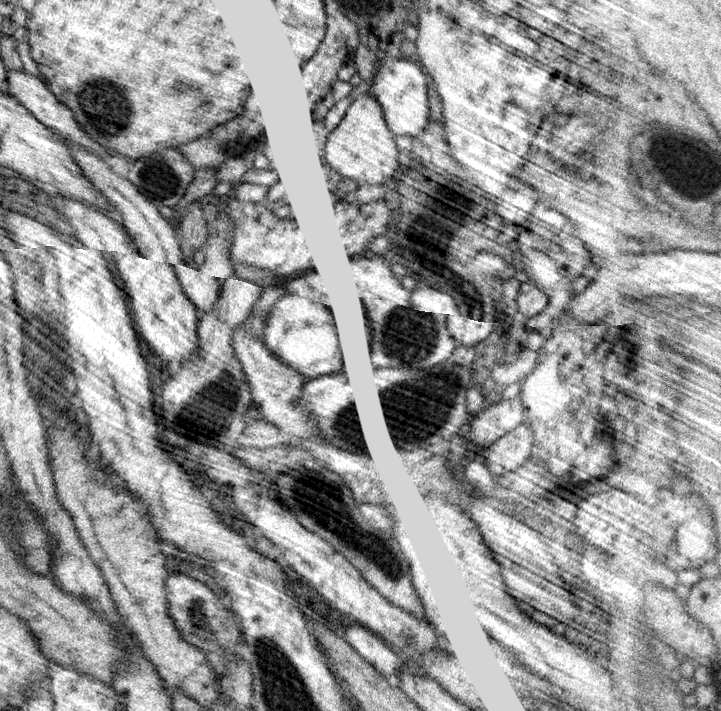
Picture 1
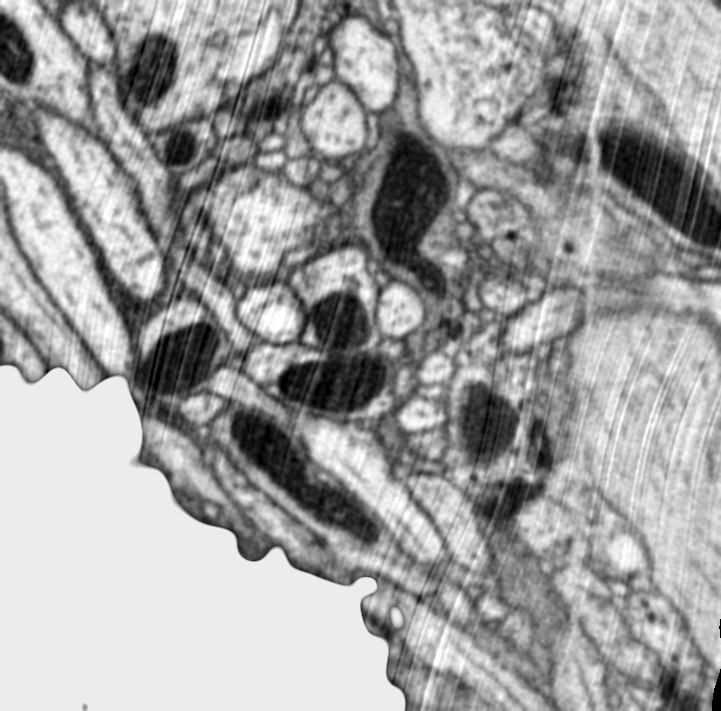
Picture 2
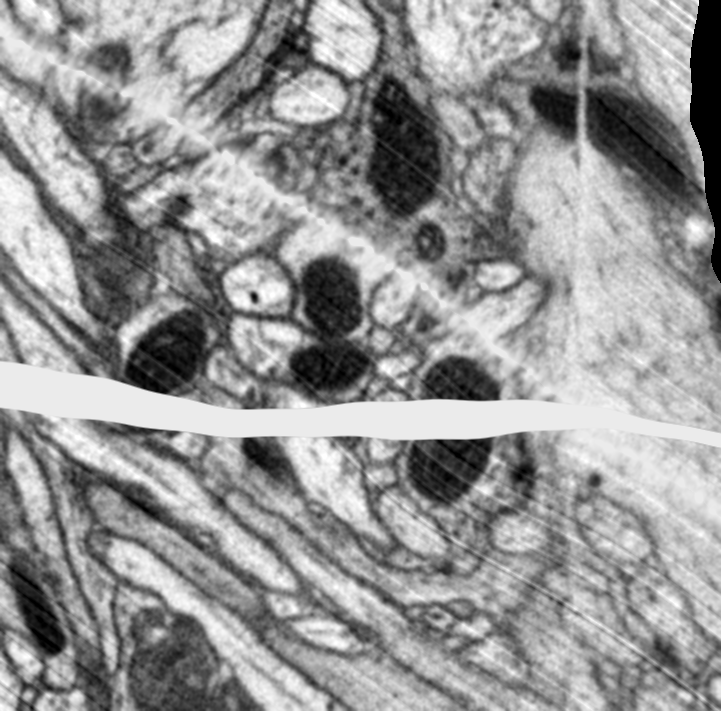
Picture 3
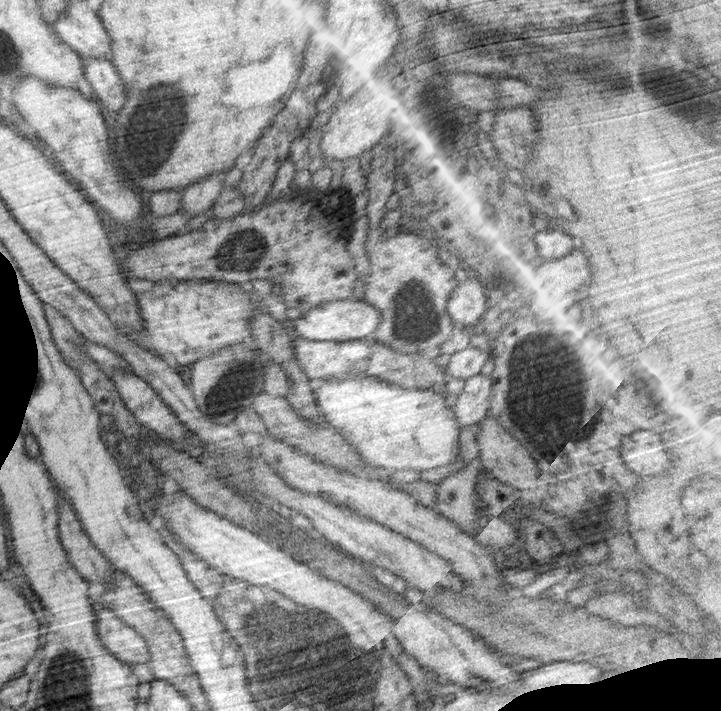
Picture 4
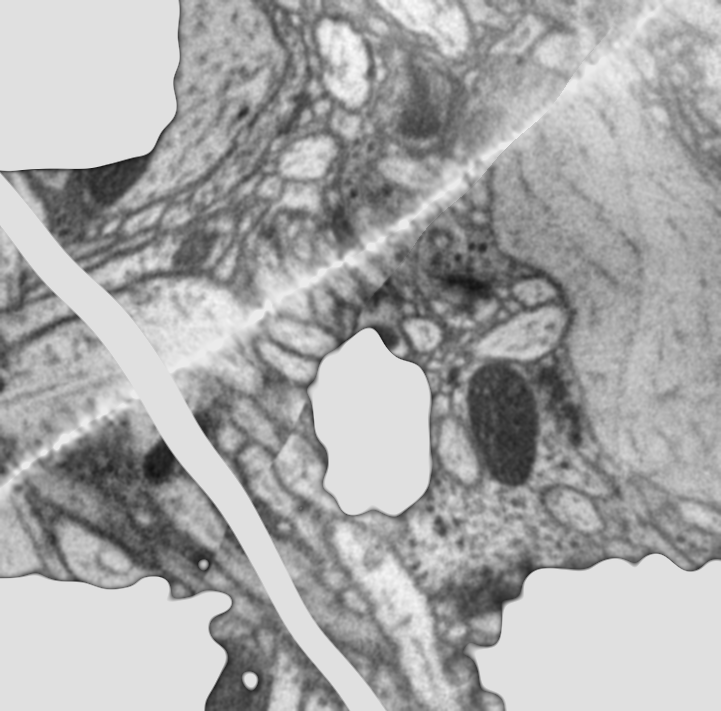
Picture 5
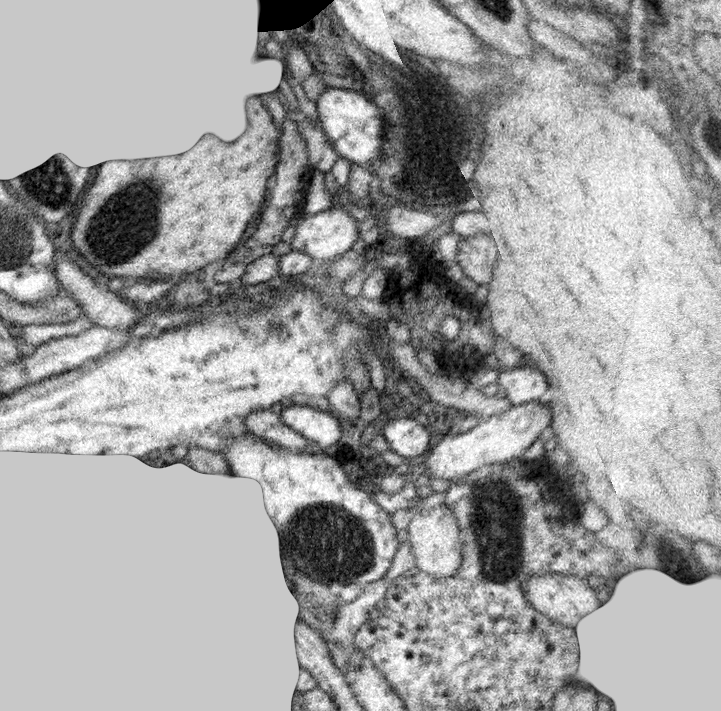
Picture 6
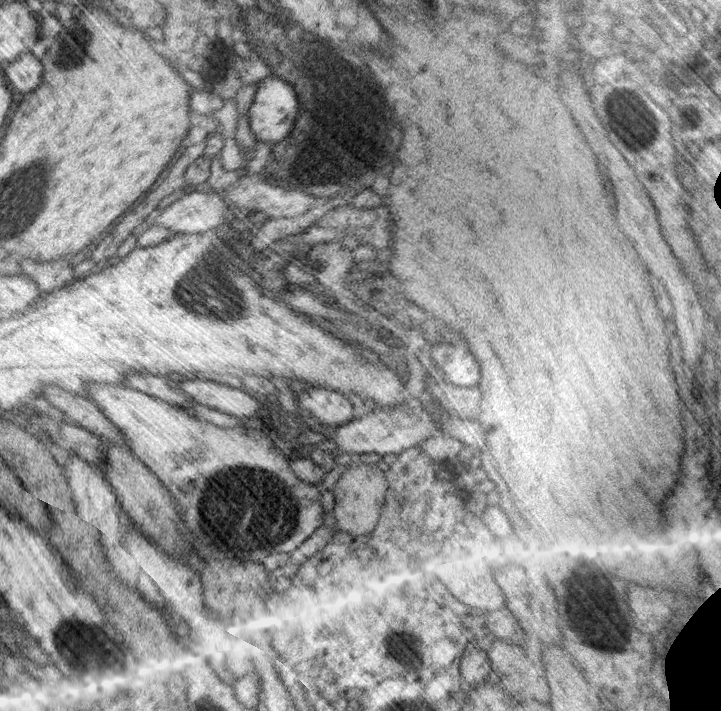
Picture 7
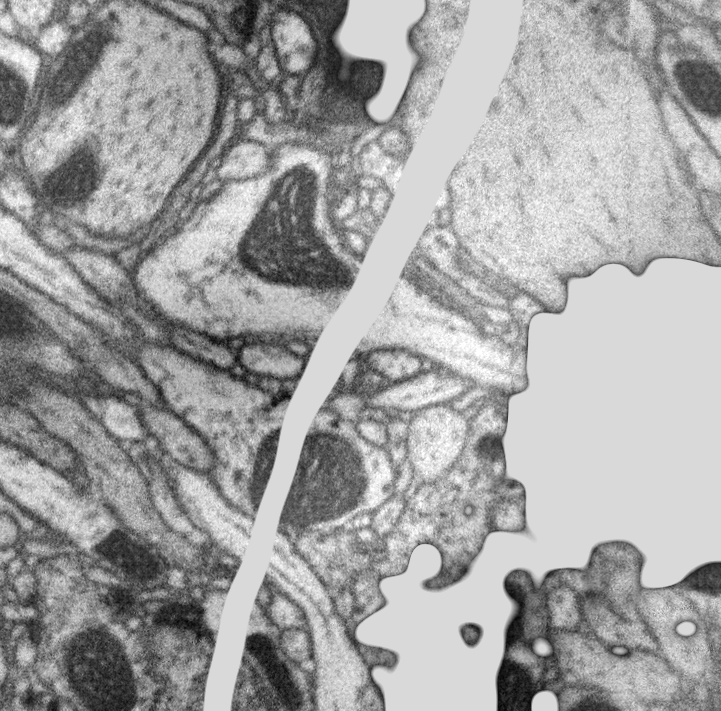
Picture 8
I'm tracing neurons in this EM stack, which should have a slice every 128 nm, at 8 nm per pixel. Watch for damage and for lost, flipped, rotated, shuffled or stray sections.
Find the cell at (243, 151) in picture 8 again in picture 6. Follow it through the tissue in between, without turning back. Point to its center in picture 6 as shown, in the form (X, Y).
(329, 236)

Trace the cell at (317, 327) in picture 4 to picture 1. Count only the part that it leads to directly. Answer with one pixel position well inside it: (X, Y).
(302, 333)

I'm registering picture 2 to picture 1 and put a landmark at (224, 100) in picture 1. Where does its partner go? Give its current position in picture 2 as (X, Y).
(256, 50)

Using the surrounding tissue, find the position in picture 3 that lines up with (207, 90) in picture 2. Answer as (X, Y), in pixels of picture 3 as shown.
(168, 85)

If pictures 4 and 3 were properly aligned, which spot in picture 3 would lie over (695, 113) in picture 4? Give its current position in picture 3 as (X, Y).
(633, 150)

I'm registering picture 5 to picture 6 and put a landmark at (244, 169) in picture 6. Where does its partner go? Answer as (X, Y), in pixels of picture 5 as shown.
(235, 93)

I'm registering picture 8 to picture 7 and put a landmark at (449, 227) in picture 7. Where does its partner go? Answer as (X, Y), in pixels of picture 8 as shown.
(509, 197)

